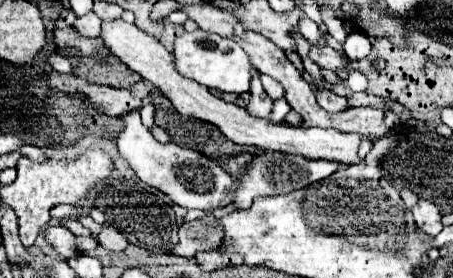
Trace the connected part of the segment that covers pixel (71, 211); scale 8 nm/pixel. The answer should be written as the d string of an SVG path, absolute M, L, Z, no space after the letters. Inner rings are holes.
M61 204L55 206L51 210L50 215L53 218L59 218L59 220L65 220L65 218L79 218L79 214L83 210L89 210L89 208L75 208L75 206L69 206L69 204Z

